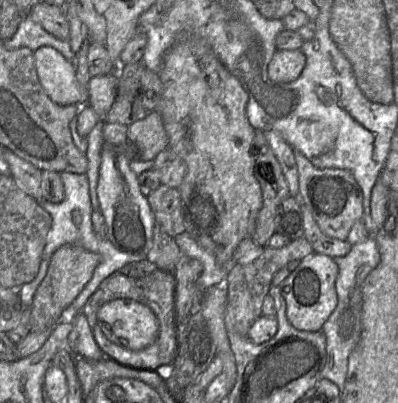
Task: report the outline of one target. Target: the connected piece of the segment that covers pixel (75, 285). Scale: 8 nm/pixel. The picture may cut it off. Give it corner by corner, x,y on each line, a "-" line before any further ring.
76,244
64,245
53,253
47,274
39,285
31,305
31,331
43,331
58,323
63,311
72,304
92,278
100,258
98,253

